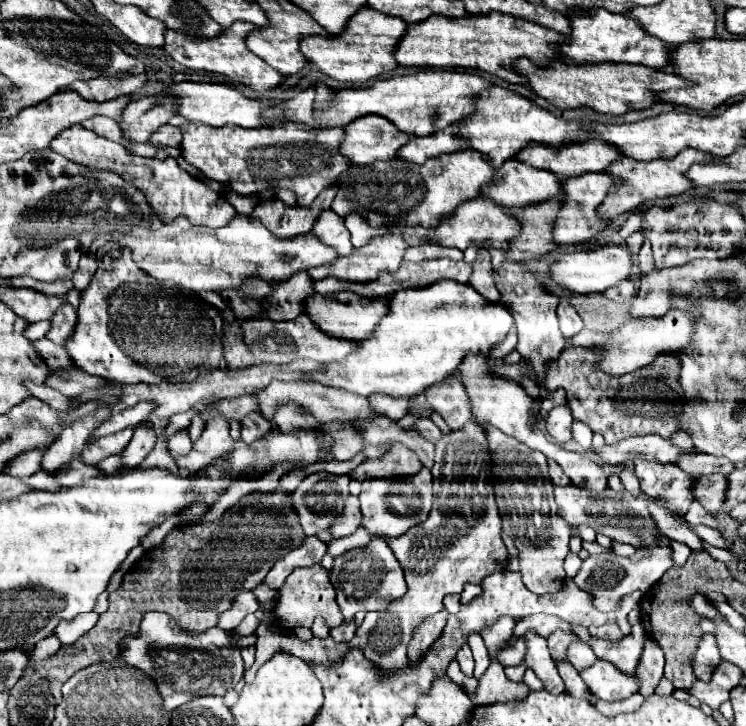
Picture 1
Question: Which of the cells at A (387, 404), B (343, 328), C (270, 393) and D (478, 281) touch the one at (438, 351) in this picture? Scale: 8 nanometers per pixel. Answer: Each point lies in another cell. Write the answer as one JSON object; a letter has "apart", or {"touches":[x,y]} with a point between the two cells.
{"A":{"touches":[391,397]},"B":{"touches":[378,322]},"C":{"touches":[334,387]},"D":{"touches":[480,294]}}

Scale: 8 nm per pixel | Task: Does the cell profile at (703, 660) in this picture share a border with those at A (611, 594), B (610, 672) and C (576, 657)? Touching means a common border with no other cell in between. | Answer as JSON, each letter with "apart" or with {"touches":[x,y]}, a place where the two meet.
{"A":"apart","B":"apart","C":"apart"}

